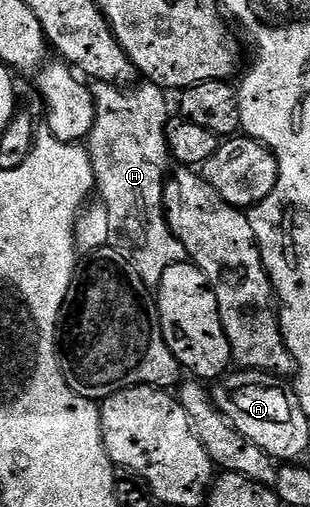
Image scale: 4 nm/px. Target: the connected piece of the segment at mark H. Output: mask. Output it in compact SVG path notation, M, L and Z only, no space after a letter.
M95 82L94 124L88 136L88 150L96 195L108 213L108 247L126 263L144 285L156 289L164 272L172 265L187 262L184 245L172 233L166 222L166 207L162 203L168 170L166 129L171 122L167 92L155 83L141 84L135 95L113 83Z

